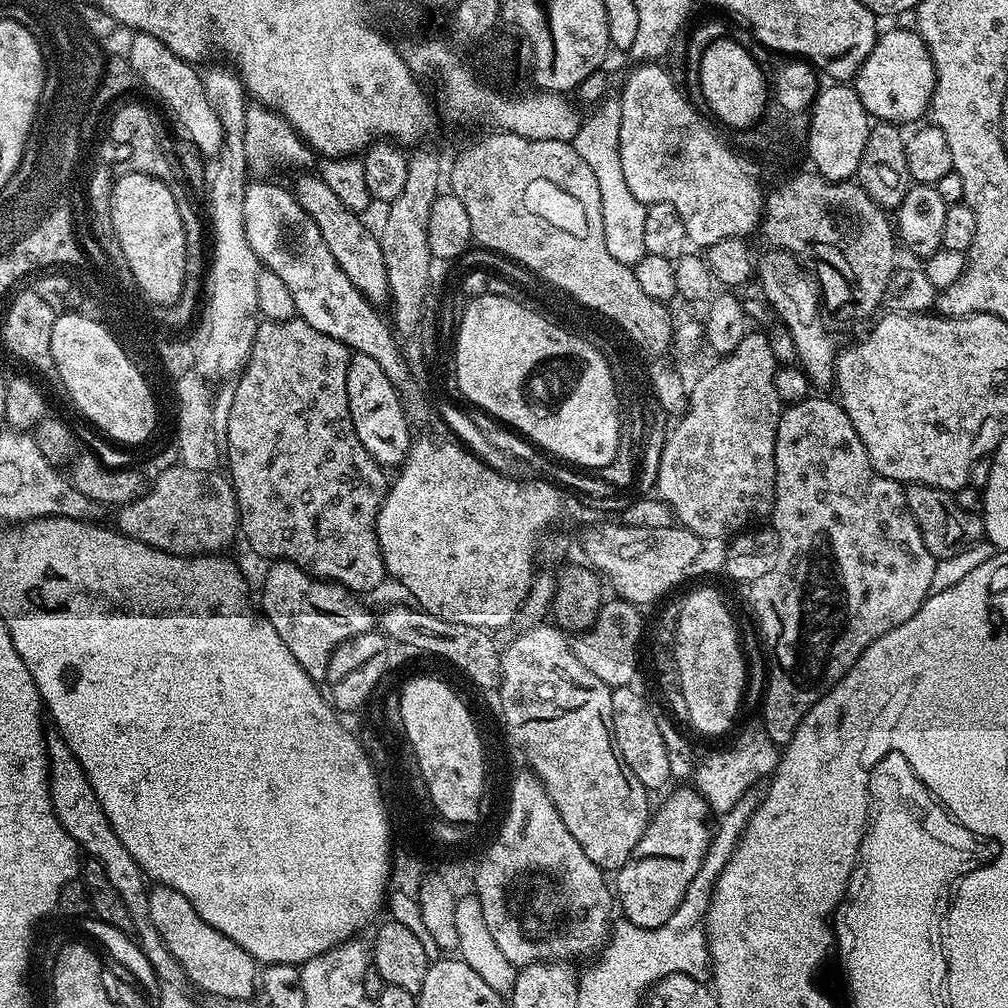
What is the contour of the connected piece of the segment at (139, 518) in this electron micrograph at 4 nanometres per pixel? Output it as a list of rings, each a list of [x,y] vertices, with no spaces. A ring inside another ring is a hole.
[[[187,471],[168,472],[160,477],[160,483],[156,484],[155,492],[139,496],[129,504],[123,505],[116,516],[115,527],[124,535],[134,538],[143,544],[149,544],[151,548],[157,548],[163,552],[172,552],[176,556],[194,555],[196,553],[223,553],[233,546],[232,539],[237,539],[240,527],[240,510],[232,494],[228,491],[224,481],[215,478],[206,478]]]

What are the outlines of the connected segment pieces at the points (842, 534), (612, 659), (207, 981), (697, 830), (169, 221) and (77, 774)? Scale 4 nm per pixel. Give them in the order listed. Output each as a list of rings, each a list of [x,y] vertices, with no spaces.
[[[805,398],[796,404],[787,405],[780,413],[776,431],[776,497],[770,513],[770,528],[778,534],[779,540],[784,540],[784,552],[780,552],[780,564],[776,564],[776,572],[772,572],[772,576],[764,576],[764,580],[760,580],[756,588],[752,588],[752,601],[747,604],[750,612],[756,615],[760,640],[764,643],[765,654],[768,655],[768,685],[764,688],[762,730],[777,746],[786,745],[790,738],[794,738],[794,730],[798,730],[802,718],[806,718],[813,706],[850,671],[856,659],[874,641],[885,636],[890,630],[902,626],[902,622],[909,620],[924,605],[930,595],[931,579],[934,577],[937,561],[936,557],[930,554],[930,550],[926,550],[926,542],[922,542],[918,522],[914,522],[914,514],[910,514],[910,506],[906,506],[905,485],[874,470],[866,454],[866,446],[862,446],[862,438],[858,438],[850,418],[835,399],[812,399]]]
[[[612,598],[612,601],[601,603],[600,613],[594,622],[594,626],[586,632],[579,633],[571,641],[574,654],[590,674],[598,674],[602,682],[606,682],[609,688],[626,688],[633,683],[636,676],[636,651],[640,648],[640,635],[644,632],[644,620],[640,617],[641,609],[628,600]]]
[[[156,886],[156,889],[148,896],[148,920],[156,927],[161,942],[168,947],[167,955],[178,961],[183,968],[188,968],[191,976],[196,976],[196,981],[204,984],[205,990],[210,990],[221,1000],[246,1000],[250,995],[257,995],[257,961],[253,960],[250,954],[246,954],[246,950],[242,950],[242,946],[238,946],[238,942],[234,942],[230,938],[226,938],[226,934],[214,930],[214,926],[210,926],[210,922],[206,922],[200,917],[198,910],[194,910],[190,901],[182,894],[178,894],[178,890]]]
[[[692,786],[674,788],[661,802],[660,809],[651,813],[632,857],[615,873],[614,896],[619,911],[621,908],[623,919],[634,922],[634,926],[657,928],[678,910],[690,882],[694,882],[694,874],[698,874],[698,866],[702,866],[708,841],[712,839],[710,820],[708,824],[710,809],[703,796]]]
[[[132,172],[118,182],[112,198],[116,229],[124,240],[124,252],[132,263],[134,278],[140,279],[141,286],[148,286],[150,294],[158,294],[160,302],[175,304],[182,294],[186,274],[186,234],[177,193],[170,191],[161,180]]]
[[[56,734],[47,737],[46,751],[48,790],[52,793],[52,811],[56,813],[60,825],[75,838],[77,845],[85,853],[89,852],[87,854],[89,857],[99,859],[104,879],[110,882],[110,886],[114,886],[128,898],[138,895],[140,887],[146,883],[146,877],[126,850],[126,846],[122,846],[118,834],[114,834],[78,758],[74,758],[72,751]]]

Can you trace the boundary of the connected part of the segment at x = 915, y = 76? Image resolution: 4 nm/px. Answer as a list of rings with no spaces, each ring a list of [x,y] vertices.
[[[892,26],[889,32],[879,33],[874,50],[866,58],[860,71],[854,77],[854,87],[862,106],[868,111],[869,117],[880,122],[887,122],[897,126],[905,126],[911,120],[916,120],[920,115],[929,111],[932,102],[932,91],[936,85],[936,67],[932,55],[928,52],[926,42],[920,33],[911,28]]]

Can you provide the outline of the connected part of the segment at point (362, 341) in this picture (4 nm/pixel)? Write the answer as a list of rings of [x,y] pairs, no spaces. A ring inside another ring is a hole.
[[[266,182],[249,183],[246,188],[243,206],[240,209],[240,218],[246,222],[246,238],[250,242],[251,249],[260,260],[261,265],[285,282],[290,289],[290,294],[294,297],[296,313],[299,319],[306,321],[314,330],[319,330],[322,334],[329,334],[336,341],[342,342],[351,351],[361,352],[370,357],[372,352],[386,350],[388,339],[392,337],[391,327],[380,318],[379,312],[360,291],[350,282],[349,278],[338,266],[337,259],[326,246],[325,239],[322,238],[321,231],[317,224],[296,200],[295,195],[276,184]]]

